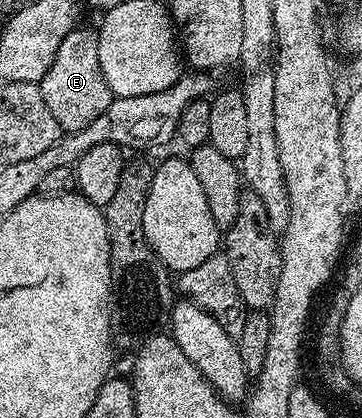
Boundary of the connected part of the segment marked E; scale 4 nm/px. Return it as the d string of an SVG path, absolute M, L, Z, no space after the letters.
M77 28L61 40L61 48L57 48L57 56L39 81L38 88L45 100L45 108L53 112L60 131L76 134L85 124L93 124L101 112L109 108L112 92L105 76L101 72L99 59L99 36L94 29Z

